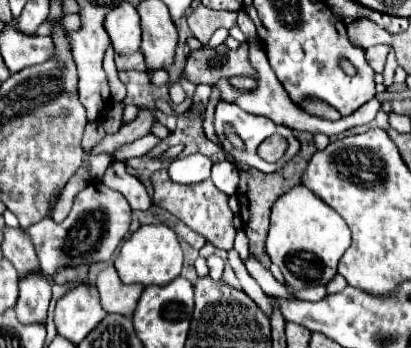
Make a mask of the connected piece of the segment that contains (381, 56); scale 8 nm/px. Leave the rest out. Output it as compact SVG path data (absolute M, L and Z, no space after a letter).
M378 45L368 49L368 61L376 69L376 73L382 73L384 71L384 63L386 63L388 53L390 53L390 47L388 45Z

